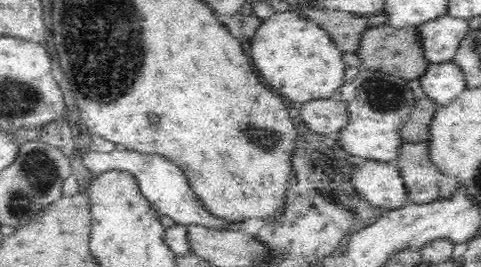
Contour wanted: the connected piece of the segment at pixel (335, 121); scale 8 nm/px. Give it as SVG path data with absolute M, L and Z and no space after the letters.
M342 97L308 101L298 107L302 121L312 133L341 133L352 121L350 101Z

